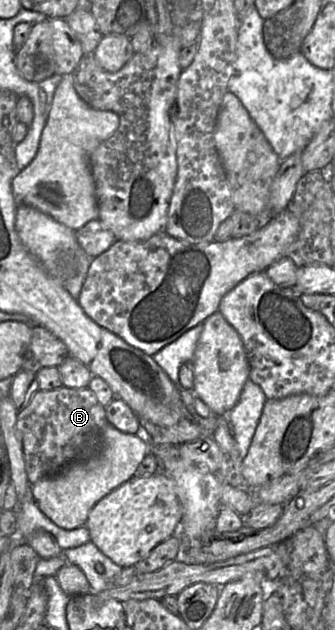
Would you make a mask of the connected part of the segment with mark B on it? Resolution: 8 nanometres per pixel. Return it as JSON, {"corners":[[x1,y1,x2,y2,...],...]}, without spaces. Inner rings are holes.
{"corners":[[61,386,50,391,38,390,17,415,29,483,33,485,40,479,58,473,68,464,97,456,101,431,107,425,105,407,88,387]]}

